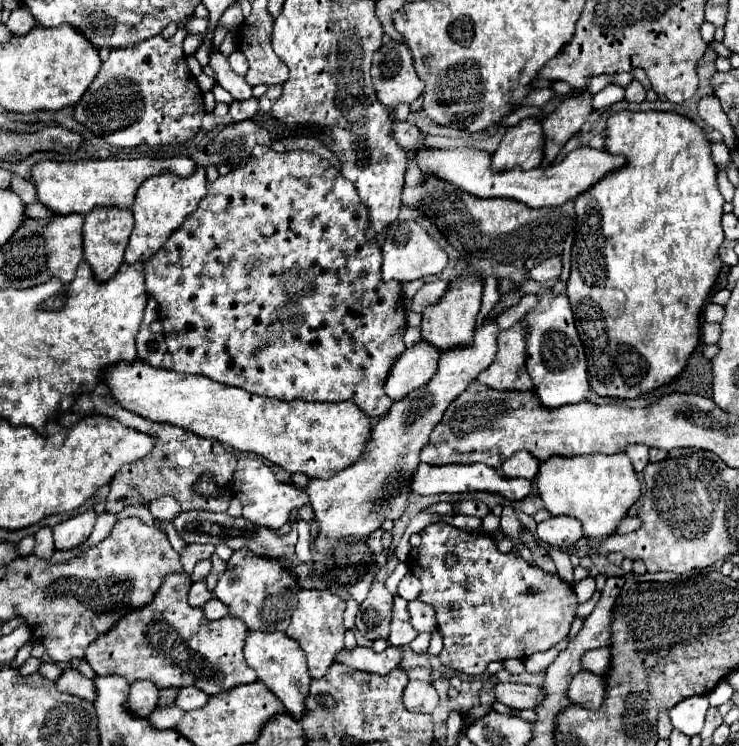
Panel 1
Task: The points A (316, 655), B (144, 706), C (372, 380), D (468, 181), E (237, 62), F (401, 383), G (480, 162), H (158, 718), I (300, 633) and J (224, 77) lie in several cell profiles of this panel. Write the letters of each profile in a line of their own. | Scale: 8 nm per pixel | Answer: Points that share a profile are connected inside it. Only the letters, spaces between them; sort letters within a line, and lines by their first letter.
A I
B
C
D G
E
F
H
J

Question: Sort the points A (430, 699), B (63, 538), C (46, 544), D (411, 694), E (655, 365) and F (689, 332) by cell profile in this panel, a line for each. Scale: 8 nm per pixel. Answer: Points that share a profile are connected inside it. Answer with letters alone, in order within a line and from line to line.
A D
B
C
E F

